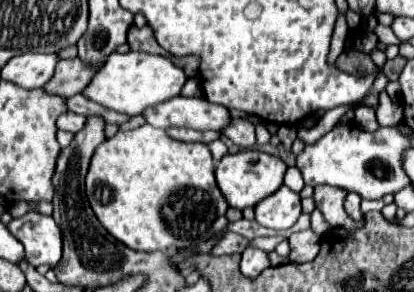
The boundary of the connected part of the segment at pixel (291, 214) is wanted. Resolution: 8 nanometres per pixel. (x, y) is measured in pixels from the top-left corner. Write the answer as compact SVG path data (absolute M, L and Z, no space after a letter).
M282 186L272 196L256 204L256 222L272 230L288 230L302 214L300 196L288 186Z

